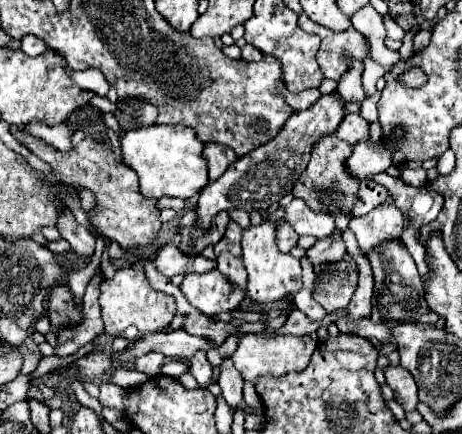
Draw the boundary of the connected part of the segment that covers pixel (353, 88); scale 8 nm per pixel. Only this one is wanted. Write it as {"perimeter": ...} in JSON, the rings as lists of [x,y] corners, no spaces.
{"perimeter":[[[346,55],[348,61],[348,73],[338,83],[338,93],[344,97],[344,101],[354,101],[362,103],[366,98],[363,90],[361,75],[364,69],[363,61],[360,61],[350,55]]]}

